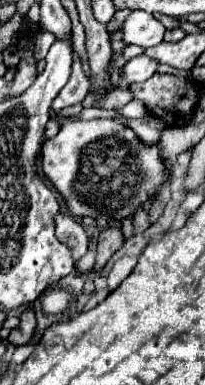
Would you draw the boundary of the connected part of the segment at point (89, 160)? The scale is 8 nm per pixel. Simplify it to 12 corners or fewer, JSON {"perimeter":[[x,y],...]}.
{"perimeter":[[64,120],[42,172],[72,216],[132,218],[172,178],[118,120]]}

